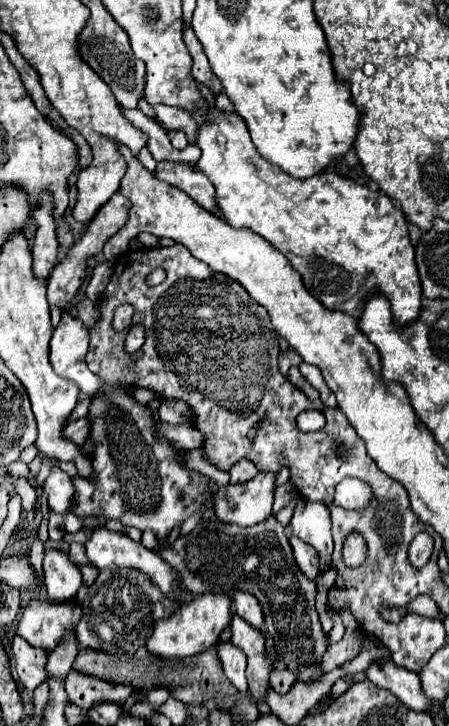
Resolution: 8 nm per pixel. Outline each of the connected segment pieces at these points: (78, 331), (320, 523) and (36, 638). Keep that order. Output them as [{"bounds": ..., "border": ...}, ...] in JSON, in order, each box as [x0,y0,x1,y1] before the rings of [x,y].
[{"bounds":[50,311,100,397],"border":[[[62,311],[62,319],[50,339],[50,363],[54,371],[74,381],[88,397],[100,393],[100,379],[88,369],[84,357],[88,351],[88,329],[80,319]]]},{"bounds":[290,499,334,575],"border":[[[302,499],[294,511],[290,527],[294,535],[298,535],[302,541],[310,543],[316,549],[320,557],[320,575],[328,571],[332,565],[332,549],[334,549],[328,509],[324,509],[324,505],[320,503],[310,503]]]},{"bounds":[18,599,82,651],"border":[[[34,599],[18,621],[18,635],[34,647],[54,651],[68,631],[74,631],[82,617],[78,601],[50,603]]]}]

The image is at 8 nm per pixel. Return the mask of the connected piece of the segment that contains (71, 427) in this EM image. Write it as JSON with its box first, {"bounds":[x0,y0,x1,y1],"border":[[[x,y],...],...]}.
{"bounds":[64,417,90,445],"border":[[[88,417],[72,421],[64,429],[64,437],[68,437],[70,441],[74,441],[76,445],[84,445],[84,441],[88,439],[88,435],[90,435],[90,419]]]}

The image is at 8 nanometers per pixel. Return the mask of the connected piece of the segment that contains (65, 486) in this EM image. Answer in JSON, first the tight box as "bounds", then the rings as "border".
{"bounds":[44,467,74,513],"border":[[[52,467],[50,477],[44,483],[44,491],[48,493],[48,505],[54,513],[68,513],[74,503],[74,485],[72,477],[68,477],[60,467]]]}

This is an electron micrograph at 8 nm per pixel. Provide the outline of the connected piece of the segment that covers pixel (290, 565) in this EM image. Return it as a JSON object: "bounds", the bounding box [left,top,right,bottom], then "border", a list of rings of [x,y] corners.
{"bounds":[156,515,328,683],"border":[[[270,515],[266,521],[252,525],[252,527],[240,527],[240,525],[228,525],[216,519],[200,521],[188,535],[178,535],[178,539],[166,547],[156,551],[164,561],[168,561],[182,579],[184,589],[188,589],[192,595],[200,593],[228,593],[234,591],[246,591],[252,593],[264,613],[266,621],[266,635],[274,645],[276,655],[286,663],[286,669],[296,673],[296,681],[302,683],[314,683],[322,677],[322,655],[328,649],[326,637],[322,633],[320,621],[316,617],[314,599],[316,599],[316,583],[308,579],[296,565],[288,537],[284,527],[276,521],[274,515]]]}

